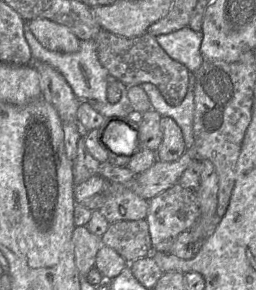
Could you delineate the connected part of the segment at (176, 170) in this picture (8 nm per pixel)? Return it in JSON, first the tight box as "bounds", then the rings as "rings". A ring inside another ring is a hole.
{"bounds":[129,145,199,201],"rings":[[[193,145],[186,149],[183,156],[177,161],[156,161],[148,170],[137,175],[129,187],[140,197],[150,201],[178,183],[181,175],[194,159],[199,158]]]}

